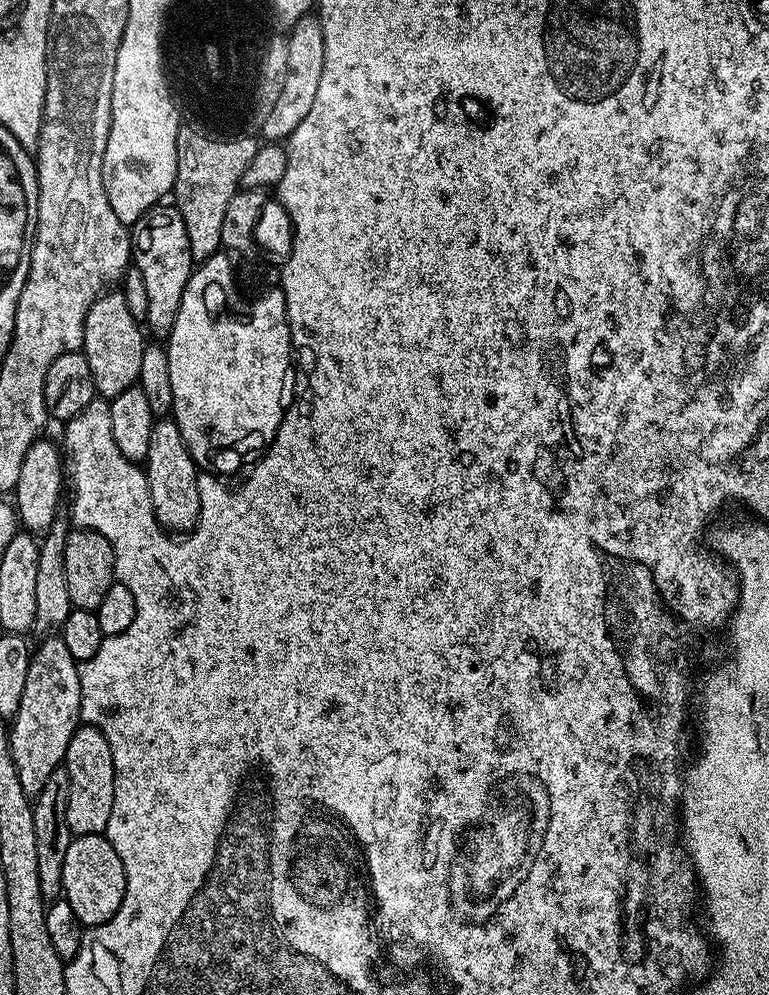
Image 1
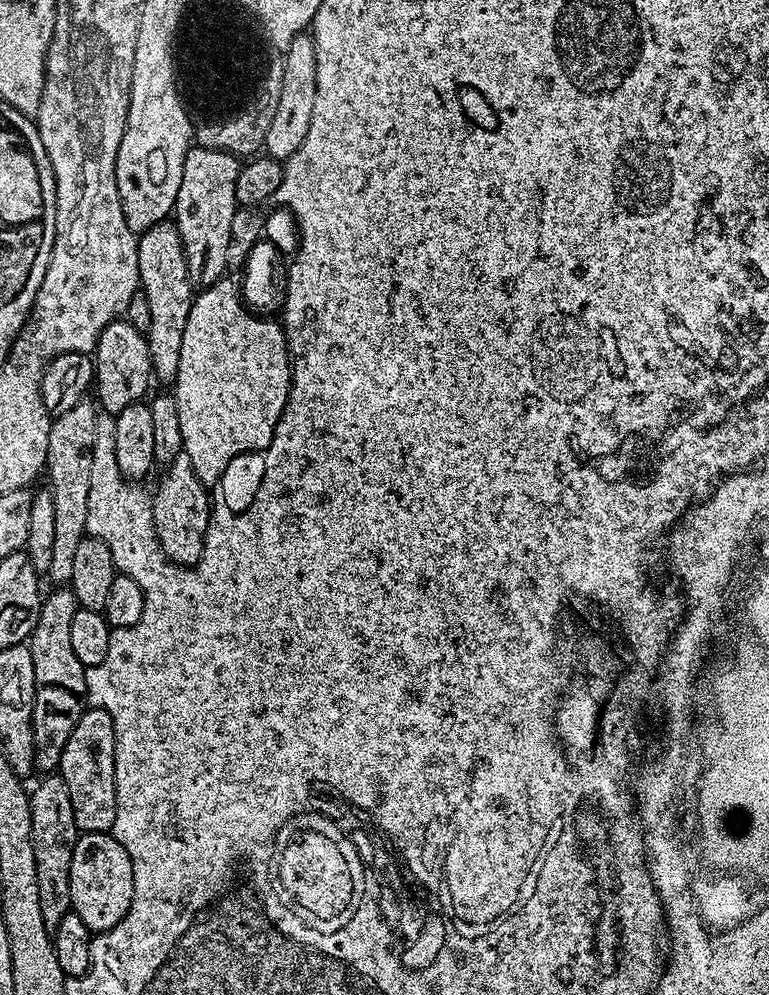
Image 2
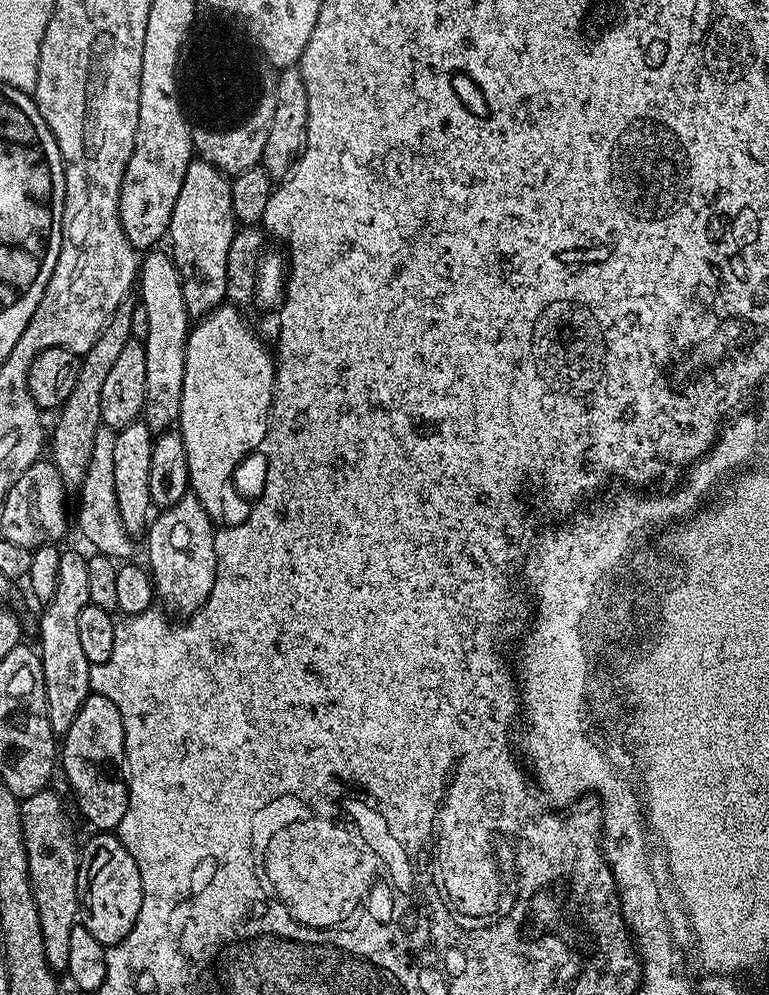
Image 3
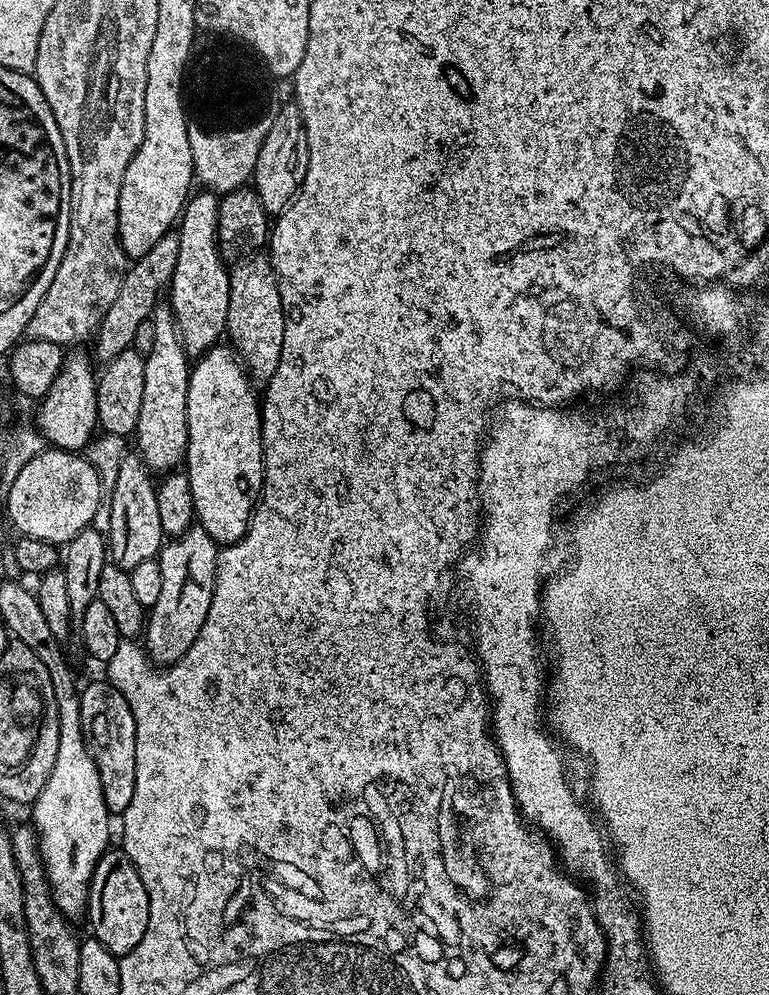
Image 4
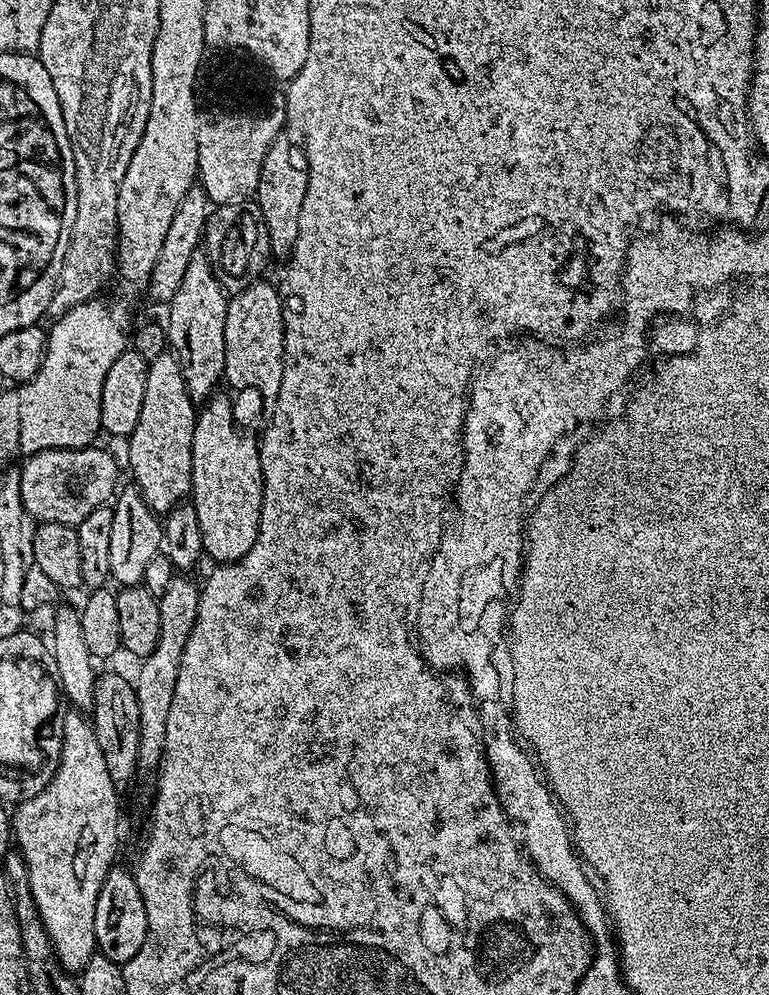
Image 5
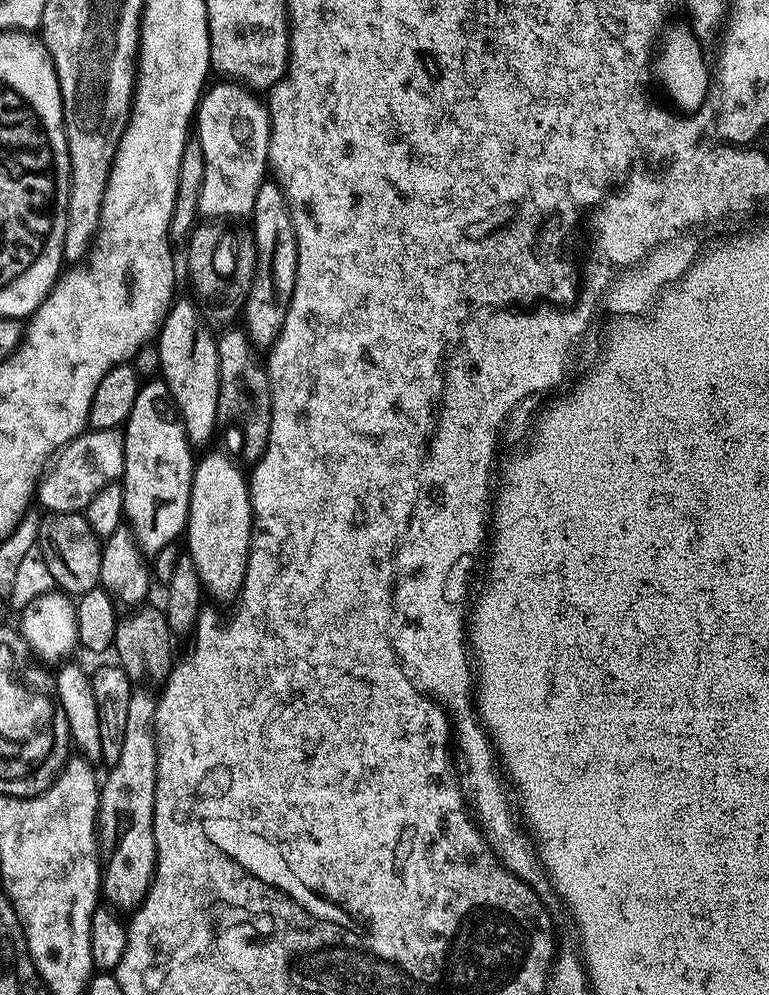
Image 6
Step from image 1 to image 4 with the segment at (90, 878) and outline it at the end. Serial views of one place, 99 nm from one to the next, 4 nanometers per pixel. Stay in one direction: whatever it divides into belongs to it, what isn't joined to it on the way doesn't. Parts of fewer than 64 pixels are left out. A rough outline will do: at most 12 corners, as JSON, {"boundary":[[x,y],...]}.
{"boundary":[[122,850],[88,887],[91,935],[117,958],[146,934],[150,898]]}

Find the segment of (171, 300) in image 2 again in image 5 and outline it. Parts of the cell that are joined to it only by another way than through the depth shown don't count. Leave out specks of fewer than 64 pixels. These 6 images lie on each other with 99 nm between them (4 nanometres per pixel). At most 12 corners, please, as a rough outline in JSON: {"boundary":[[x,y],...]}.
{"boundary":[[171,351],[154,358],[130,442],[157,514],[189,499],[197,405]]}

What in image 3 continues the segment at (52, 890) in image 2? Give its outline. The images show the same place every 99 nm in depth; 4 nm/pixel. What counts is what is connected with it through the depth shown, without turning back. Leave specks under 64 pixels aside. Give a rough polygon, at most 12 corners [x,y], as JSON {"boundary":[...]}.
{"boundary":[[53,790],[23,797],[30,886],[53,972],[67,971],[82,856]]}

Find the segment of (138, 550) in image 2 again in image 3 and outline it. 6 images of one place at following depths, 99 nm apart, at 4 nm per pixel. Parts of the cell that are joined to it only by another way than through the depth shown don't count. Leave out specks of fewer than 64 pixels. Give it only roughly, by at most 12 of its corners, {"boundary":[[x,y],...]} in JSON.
{"boundary":[[97,428],[74,524],[99,555],[129,559],[133,537],[117,513],[114,438]]}

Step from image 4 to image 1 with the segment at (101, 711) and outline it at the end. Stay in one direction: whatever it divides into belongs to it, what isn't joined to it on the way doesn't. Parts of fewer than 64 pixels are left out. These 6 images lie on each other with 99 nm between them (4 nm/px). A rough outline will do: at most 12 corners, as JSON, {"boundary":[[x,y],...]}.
{"boundary":[[95,726],[70,738],[64,821],[76,836],[108,831],[114,758]]}

